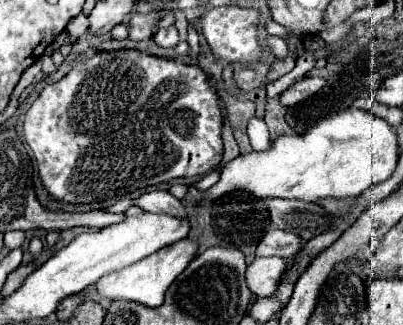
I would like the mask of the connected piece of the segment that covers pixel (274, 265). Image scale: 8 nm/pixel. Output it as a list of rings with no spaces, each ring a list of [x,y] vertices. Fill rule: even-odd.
[[[256,257],[246,271],[246,281],[248,287],[252,289],[252,293],[256,297],[268,297],[272,295],[278,285],[280,285],[280,277],[286,273],[290,261],[282,259],[282,257]]]

